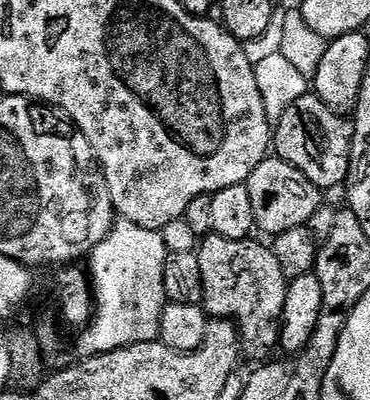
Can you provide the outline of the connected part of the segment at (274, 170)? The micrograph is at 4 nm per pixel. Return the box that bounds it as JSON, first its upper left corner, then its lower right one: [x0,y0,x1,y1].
[244,156,323,236]

